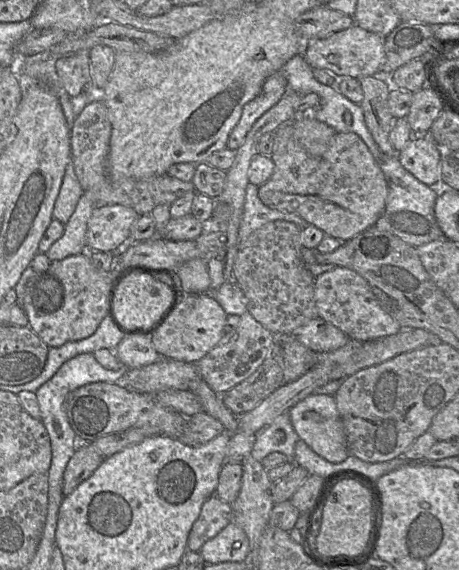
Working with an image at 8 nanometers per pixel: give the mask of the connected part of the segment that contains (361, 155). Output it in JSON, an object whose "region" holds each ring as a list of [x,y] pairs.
{"region":[[[288,122],[274,131],[271,159],[274,163],[270,179],[258,186],[258,196],[270,209],[297,214],[309,225],[320,229],[325,236],[345,242],[375,225],[385,209],[388,186],[382,170],[376,163],[366,144],[355,133],[337,133],[328,149],[320,157],[312,157],[294,137],[293,122]]]}

